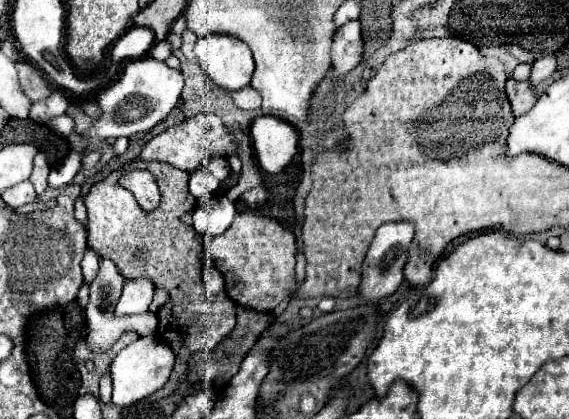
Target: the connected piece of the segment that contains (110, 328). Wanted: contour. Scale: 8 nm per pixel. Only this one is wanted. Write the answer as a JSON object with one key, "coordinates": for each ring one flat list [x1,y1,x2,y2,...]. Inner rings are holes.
{"coordinates":[[100,258,98,276,90,284,90,300,86,304,86,320,88,320,88,344,92,346,94,352,110,348,122,336,122,332,126,332,126,330,134,330,142,336,156,336,156,316,150,316,150,326,148,326,148,324,136,324,134,316,116,316,114,314,116,302,120,300,122,288,126,284,126,278,116,268,118,266,112,260]]}

